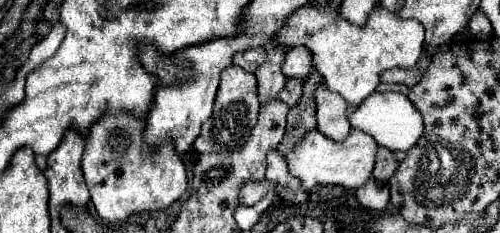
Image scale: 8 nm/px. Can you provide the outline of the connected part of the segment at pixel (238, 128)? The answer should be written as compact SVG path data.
M230 64L224 74L222 82L216 94L216 104L214 104L214 116L202 124L202 132L194 142L194 148L198 152L232 152L240 150L244 142L248 140L252 128L256 126L256 116L260 112L260 102L258 102L257 80L252 72L240 70L240 66Z

